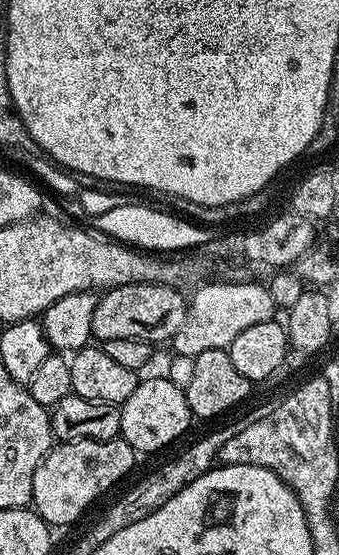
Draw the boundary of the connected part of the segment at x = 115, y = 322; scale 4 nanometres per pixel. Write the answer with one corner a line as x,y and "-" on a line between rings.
169,282
133,283
103,290
92,313
92,336
102,343
111,340
138,339
157,345
173,340
174,334
184,325
187,296
181,295

